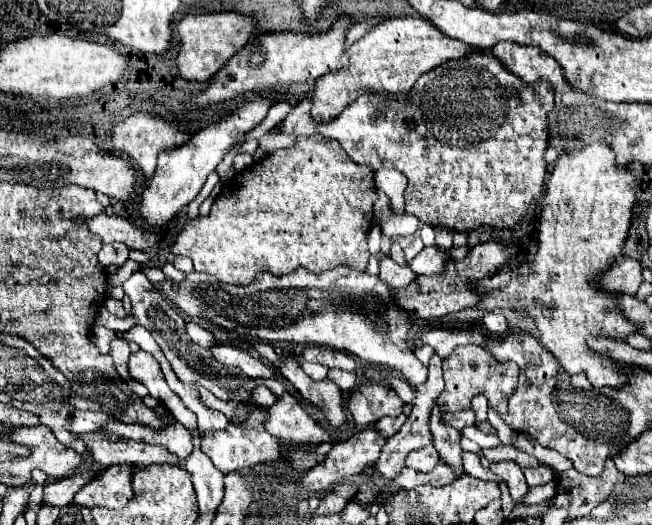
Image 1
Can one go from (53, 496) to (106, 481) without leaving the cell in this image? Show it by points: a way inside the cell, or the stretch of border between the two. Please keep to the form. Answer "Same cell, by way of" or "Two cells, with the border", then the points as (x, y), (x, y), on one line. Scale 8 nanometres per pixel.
Two cells, with the border (71, 506), (75, 494), (80, 489), (83, 489), (83, 486), (86, 486), (89, 482), (91, 482), (95, 475)

